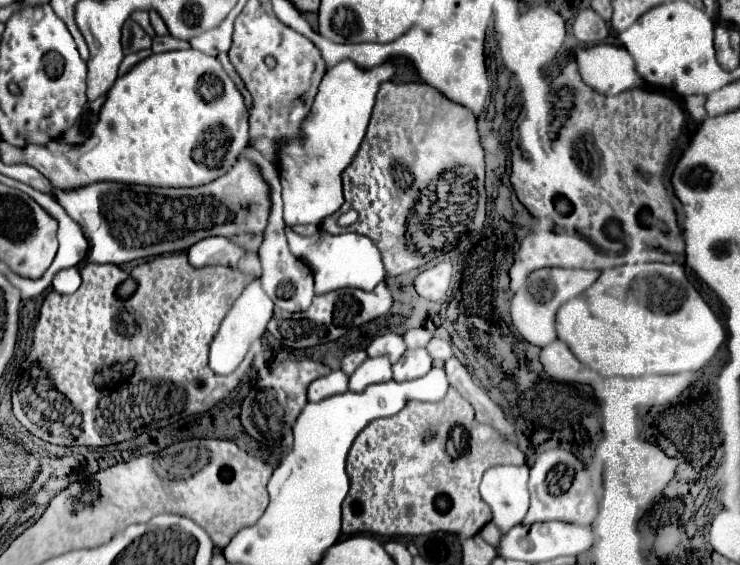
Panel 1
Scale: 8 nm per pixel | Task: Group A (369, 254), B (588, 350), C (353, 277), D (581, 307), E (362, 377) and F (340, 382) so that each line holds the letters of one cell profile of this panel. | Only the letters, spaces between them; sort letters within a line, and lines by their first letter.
A C
B D
E
F

